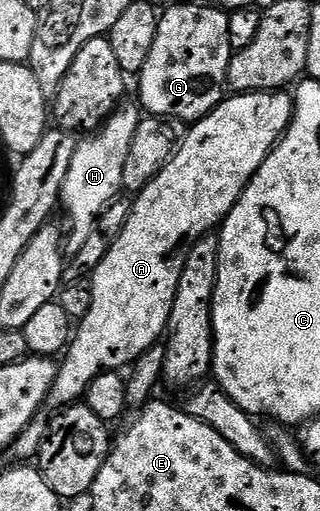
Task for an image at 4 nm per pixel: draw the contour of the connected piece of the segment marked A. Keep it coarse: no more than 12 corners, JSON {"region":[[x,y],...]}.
{"region":[[285,90],[187,130],[88,282],[49,406],[167,334],[194,242],[288,129]]}

